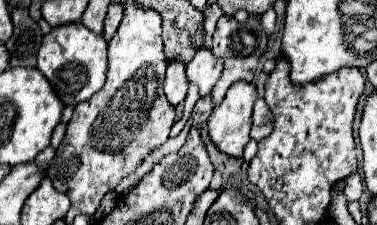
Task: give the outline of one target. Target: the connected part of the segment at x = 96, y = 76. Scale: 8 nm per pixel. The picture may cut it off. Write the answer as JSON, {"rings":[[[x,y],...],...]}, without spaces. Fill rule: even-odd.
{"rings":[[[66,24],[52,28],[50,34],[44,36],[42,46],[38,50],[36,68],[48,78],[58,98],[64,106],[76,106],[96,94],[106,80],[106,40],[96,36],[88,28],[78,24]]]}

